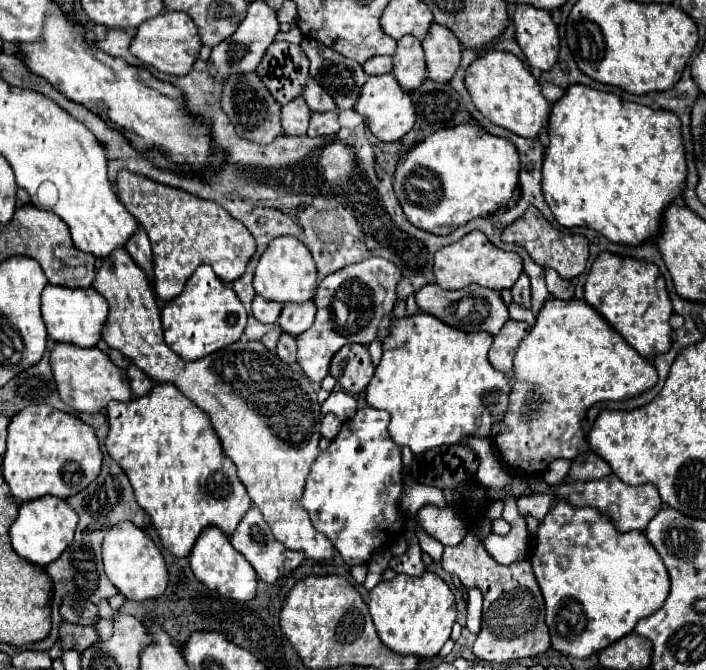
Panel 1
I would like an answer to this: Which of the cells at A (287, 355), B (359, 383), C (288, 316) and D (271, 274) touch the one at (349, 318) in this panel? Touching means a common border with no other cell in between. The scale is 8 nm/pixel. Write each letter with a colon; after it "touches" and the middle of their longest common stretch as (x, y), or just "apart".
A: touches (296, 350)
B: touches (340, 348)
C: touches (313, 322)
D: touches (314, 290)

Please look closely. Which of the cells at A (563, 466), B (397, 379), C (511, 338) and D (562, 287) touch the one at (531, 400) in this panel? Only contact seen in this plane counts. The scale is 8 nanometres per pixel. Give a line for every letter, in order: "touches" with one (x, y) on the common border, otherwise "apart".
A: touches (553, 460)
B: touches (504, 411)
C: touches (517, 348)
D: touches (561, 298)

